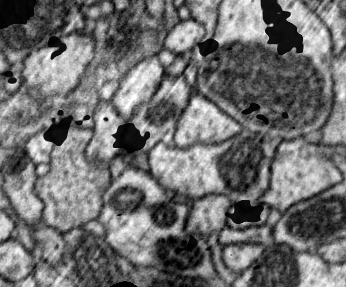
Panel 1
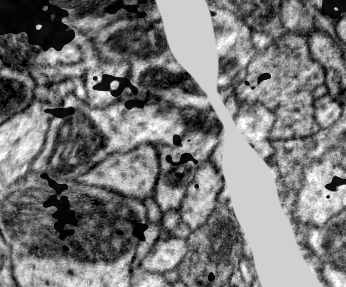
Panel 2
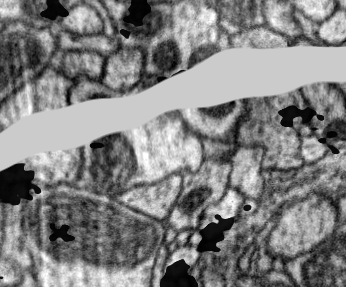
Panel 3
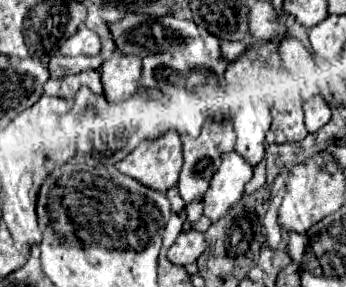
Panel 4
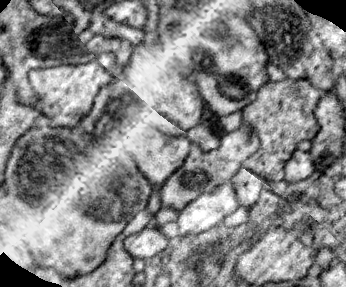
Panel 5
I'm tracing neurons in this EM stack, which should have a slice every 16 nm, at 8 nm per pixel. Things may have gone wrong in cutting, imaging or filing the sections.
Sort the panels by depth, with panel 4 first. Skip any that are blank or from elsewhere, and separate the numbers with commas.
4, 2, 5, 1, 3

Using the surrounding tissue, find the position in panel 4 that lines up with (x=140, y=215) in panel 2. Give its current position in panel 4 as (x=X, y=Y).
(x=164, y=208)

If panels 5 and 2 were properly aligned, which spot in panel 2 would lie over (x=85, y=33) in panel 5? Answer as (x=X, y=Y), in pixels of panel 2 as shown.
(x=39, y=89)

